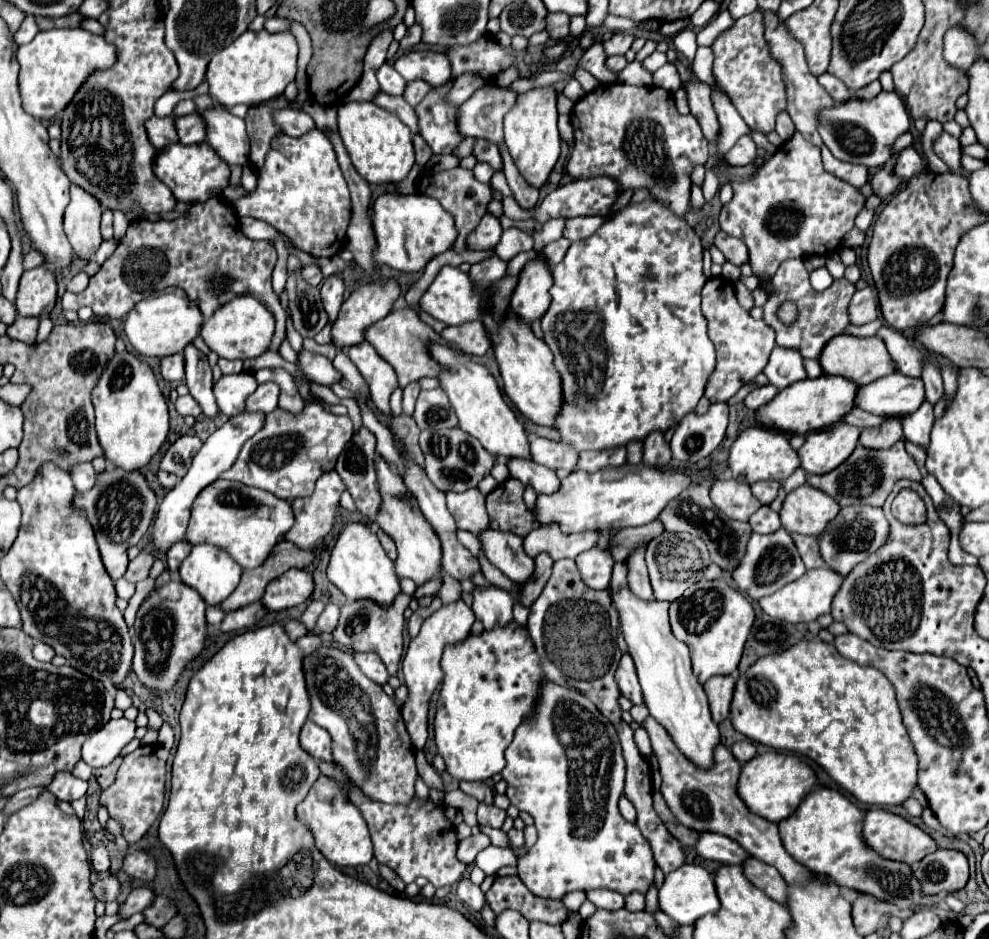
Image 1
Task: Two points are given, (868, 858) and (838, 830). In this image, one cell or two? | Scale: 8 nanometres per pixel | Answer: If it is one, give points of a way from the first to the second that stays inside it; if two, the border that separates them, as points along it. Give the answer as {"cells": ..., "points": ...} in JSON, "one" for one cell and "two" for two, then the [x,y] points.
{"cells":"one","points":[[853,843]]}

